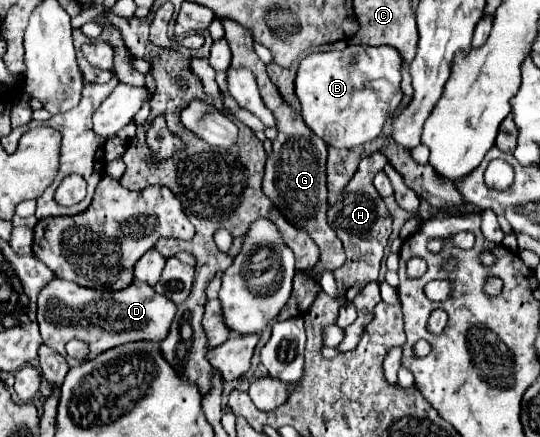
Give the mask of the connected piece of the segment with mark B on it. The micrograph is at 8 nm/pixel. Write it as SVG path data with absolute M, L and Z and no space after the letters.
M348 45L342 51L324 51L324 53L312 53L304 57L298 65L296 75L296 97L302 105L302 119L304 123L324 139L330 147L356 147L360 143L372 141L382 133L384 123L388 117L400 107L402 101L402 55L394 51L392 47L380 45L380 47L362 47L362 45Z

